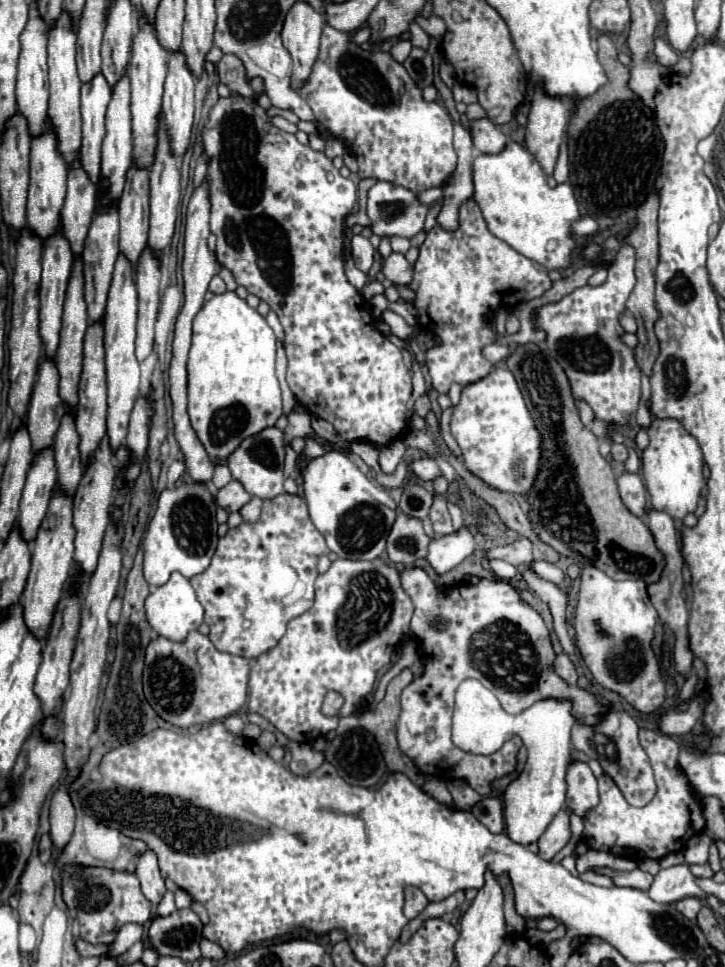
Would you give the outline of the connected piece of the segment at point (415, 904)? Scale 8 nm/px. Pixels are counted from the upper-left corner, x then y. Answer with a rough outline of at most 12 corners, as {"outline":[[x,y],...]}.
{"outline":[[416,886],[404,888],[404,916],[412,920],[428,900]]}

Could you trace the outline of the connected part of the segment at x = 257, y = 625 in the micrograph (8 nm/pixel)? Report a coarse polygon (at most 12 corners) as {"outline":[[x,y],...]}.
{"outline":[[302,496],[218,540],[190,578],[208,638],[258,658],[314,602]]}

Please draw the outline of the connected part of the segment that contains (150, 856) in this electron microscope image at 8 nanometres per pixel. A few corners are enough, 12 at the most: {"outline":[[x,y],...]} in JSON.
{"outline":[[138,854],[136,876],[144,896],[156,906],[166,892],[158,856]]}

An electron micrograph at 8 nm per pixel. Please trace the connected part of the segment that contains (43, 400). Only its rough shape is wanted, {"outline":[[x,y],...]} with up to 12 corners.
{"outline":[[44,360],[26,414],[34,454],[54,446],[66,408]]}

